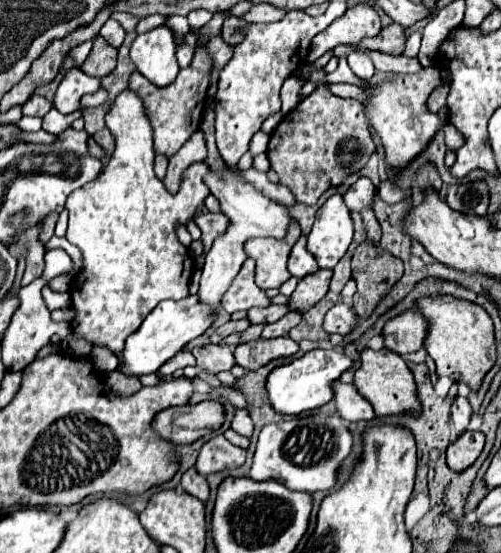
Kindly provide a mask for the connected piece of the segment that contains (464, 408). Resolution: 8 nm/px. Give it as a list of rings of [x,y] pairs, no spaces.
[[[456,396],[456,400],[452,402],[452,422],[454,422],[454,428],[458,434],[462,434],[468,428],[470,414],[472,414],[472,408],[468,404],[468,398]]]

